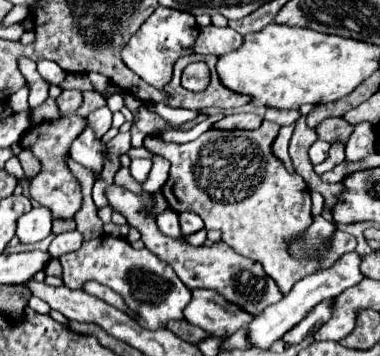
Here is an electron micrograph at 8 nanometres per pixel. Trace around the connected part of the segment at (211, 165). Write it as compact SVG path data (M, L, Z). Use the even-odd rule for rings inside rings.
M263 121L263 125L255 131L219 131L211 129L205 131L199 139L183 145L165 143L159 137L145 137L145 147L157 155L163 155L171 163L169 181L163 185L161 193L165 195L171 209L191 209L205 221L205 229L219 229L223 231L223 241L233 247L239 255L249 257L251 261L257 261L263 265L265 273L277 283L277 287L287 295L295 281L301 281L303 277L317 273L319 269L331 267L339 255L351 253L357 245L355 237L343 231L337 231L331 243L331 249L327 257L321 261L295 261L289 257L288 243L293 239L301 239L302 233L313 222L311 193L307 189L307 183L297 173L287 173L283 163L271 153L271 143L279 131L279 125L273 121Z

